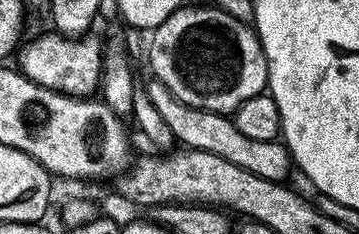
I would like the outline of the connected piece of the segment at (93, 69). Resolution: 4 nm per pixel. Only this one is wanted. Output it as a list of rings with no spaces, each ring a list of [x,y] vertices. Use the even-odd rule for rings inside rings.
[[[57,31],[42,33],[21,46],[17,54],[17,68],[32,83],[69,97],[90,97],[102,80],[102,56],[104,45],[94,35],[63,37]],[[27,43],[27,45],[26,45]],[[26,45],[26,46],[25,46]]]

